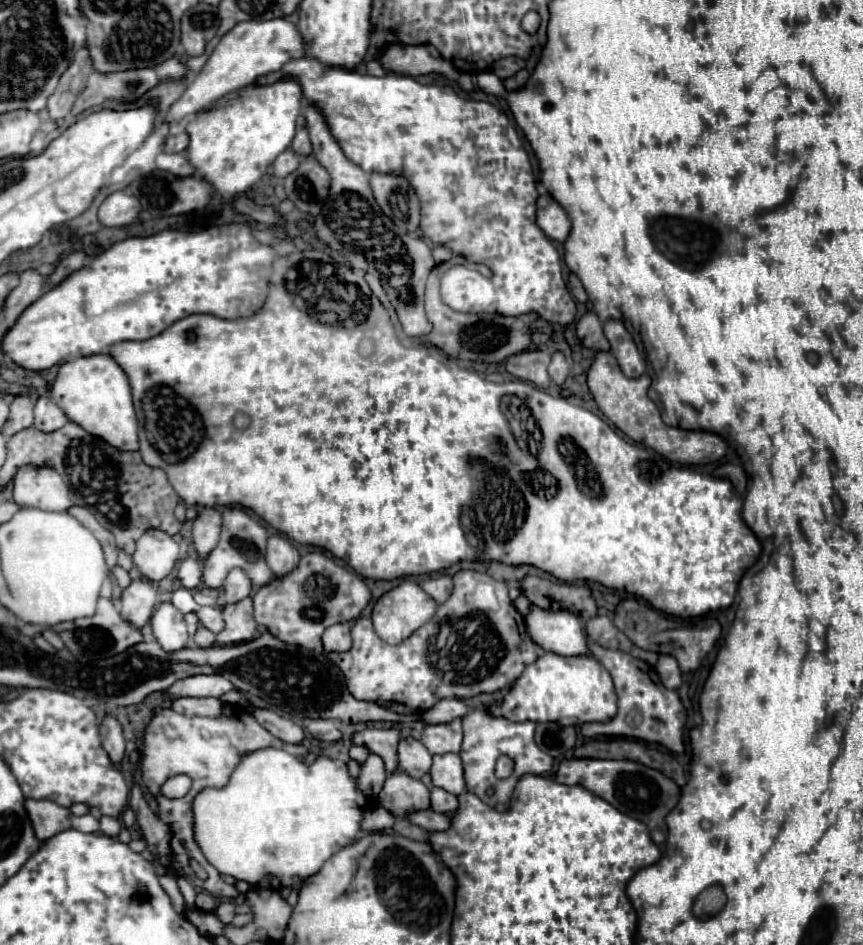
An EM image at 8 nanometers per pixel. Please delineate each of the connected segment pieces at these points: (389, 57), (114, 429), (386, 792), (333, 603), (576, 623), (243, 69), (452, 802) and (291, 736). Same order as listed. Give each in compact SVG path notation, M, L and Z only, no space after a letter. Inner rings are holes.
M389 45L385 53L381 55L381 63L391 73L401 75L427 75L427 73L439 73L449 77L451 81L457 81L459 71L445 59L435 59L423 45Z
M91 355L65 361L51 387L51 399L63 409L67 419L87 429L95 437L103 437L115 449L137 451L137 417L131 401L131 387L123 369L109 355Z
M395 771L385 779L383 793L379 793L379 805L389 809L393 815L429 809L429 789L409 773Z
M307 553L301 557L299 567L283 579L257 589L253 595L255 619L265 625L271 635L287 645L297 645L315 653L321 653L321 635L327 627L335 623L355 621L361 611L371 601L371 591L367 583L347 571L345 567L333 563L323 553Z
M531 605L525 615L527 635L545 651L557 655L585 655L587 639L579 617L571 611L545 611Z
M271 19L271 21L243 21L235 25L215 47L213 55L205 63L205 67L195 75L191 85L187 85L185 95L177 99L165 115L165 121L181 121L189 113L197 113L223 95L253 83L255 79L279 71L287 61L303 57L303 39L293 23L287 19Z
M433 787L431 789L431 809L437 813L453 813L457 809L457 797L439 787Z
M249 707L249 713L259 721L259 725L263 725L271 735L279 737L283 743L299 745L303 741L303 737L305 737L303 729L297 723L293 723L293 721L289 721L289 719L269 711L269 709Z

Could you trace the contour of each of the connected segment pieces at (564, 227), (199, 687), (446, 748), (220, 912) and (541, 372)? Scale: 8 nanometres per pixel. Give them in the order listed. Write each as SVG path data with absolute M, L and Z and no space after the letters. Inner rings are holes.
M541 195L537 199L537 219L535 221L549 239L559 241L559 243L567 239L569 229L571 229L565 209L549 195Z
M195 675L179 679L171 685L169 693L173 697L223 697L227 691L235 689L231 681L223 675Z
M453 719L451 723L425 725L423 733L421 733L421 743L429 749L431 755L435 755L435 753L459 753L461 741L463 741L461 719Z
M223 901L217 905L215 915L223 921L223 923L231 923L231 919L235 917L235 903L233 901Z
M525 351L507 359L507 371L519 379L525 379L541 389L549 387L551 379L547 375L549 355L543 351Z

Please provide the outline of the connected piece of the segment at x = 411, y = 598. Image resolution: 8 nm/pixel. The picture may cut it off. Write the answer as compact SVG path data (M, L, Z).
M403 581L401 585L397 585L395 589L391 589L389 593L385 593L373 607L373 627L377 631L377 635L391 643L397 645L403 639L407 639L415 629L419 629L421 625L425 625L437 611L435 601L431 601L431 597L427 597L427 593L423 593L423 589L415 583L415 581Z

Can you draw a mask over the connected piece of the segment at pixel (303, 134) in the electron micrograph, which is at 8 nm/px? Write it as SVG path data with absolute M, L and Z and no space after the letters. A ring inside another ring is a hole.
M299 127L297 129L297 135L295 135L295 139L293 139L293 143L291 143L291 149L295 149L295 153L299 153L299 155L303 155L303 157L307 157L307 155L311 155L311 141L309 141L309 133L307 133L307 129L305 127Z

